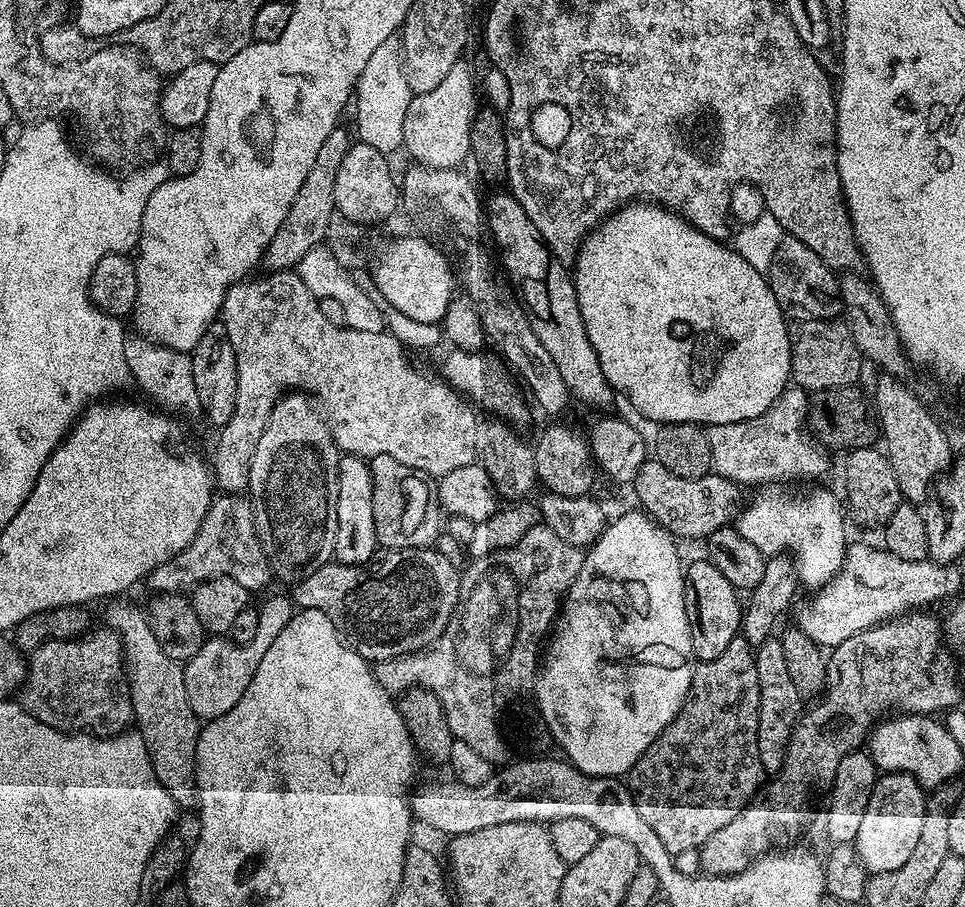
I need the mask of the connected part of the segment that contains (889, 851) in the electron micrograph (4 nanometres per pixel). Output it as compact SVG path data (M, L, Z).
M889 772L877 779L855 842L869 873L898 870L910 862L910 854L914 854L914 846L918 846L918 838L922 838L922 822L927 812L926 789L910 774Z

